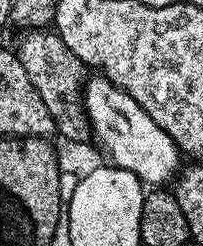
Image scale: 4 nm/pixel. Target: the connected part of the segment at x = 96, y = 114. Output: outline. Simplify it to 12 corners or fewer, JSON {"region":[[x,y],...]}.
{"region":[[105,76],[84,84],[89,131],[146,186],[179,171],[178,147]]}

